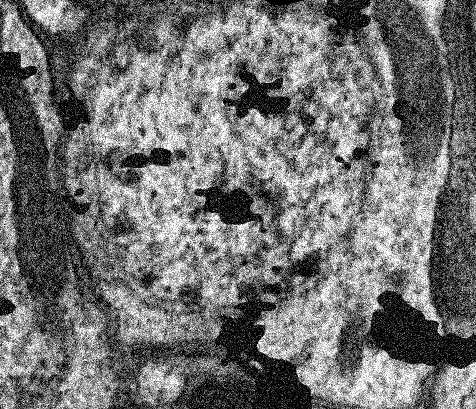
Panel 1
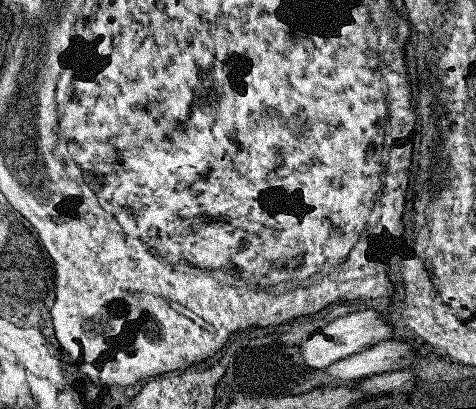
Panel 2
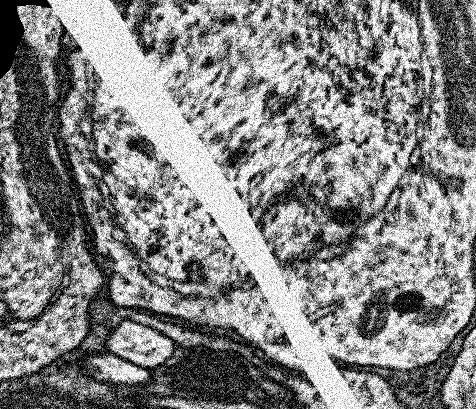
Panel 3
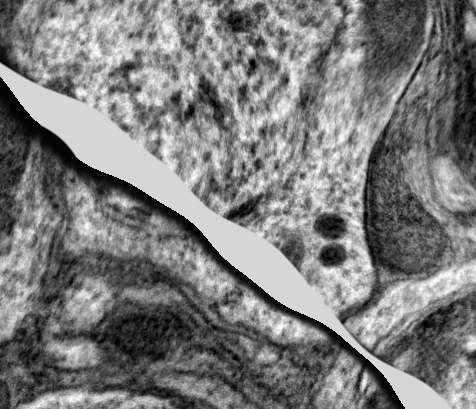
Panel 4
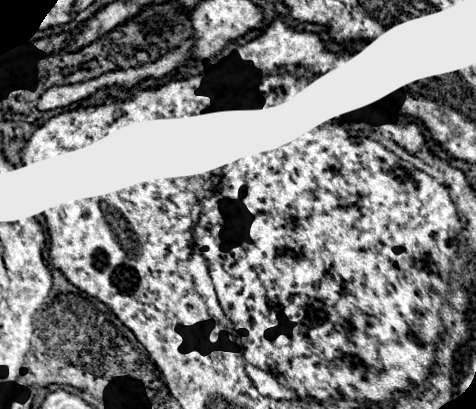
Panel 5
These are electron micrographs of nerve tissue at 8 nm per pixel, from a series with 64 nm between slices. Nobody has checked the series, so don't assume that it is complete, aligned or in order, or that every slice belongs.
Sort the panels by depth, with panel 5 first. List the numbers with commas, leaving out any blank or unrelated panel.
5, 4, 1, 3, 2

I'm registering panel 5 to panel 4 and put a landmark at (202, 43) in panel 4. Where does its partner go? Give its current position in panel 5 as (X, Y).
(323, 278)

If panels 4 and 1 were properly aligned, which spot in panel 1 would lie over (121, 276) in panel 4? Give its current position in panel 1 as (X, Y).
(188, 348)

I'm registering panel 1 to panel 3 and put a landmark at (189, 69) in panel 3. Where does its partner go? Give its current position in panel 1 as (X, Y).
(129, 134)

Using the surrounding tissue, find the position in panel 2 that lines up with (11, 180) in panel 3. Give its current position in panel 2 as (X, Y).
(467, 169)

